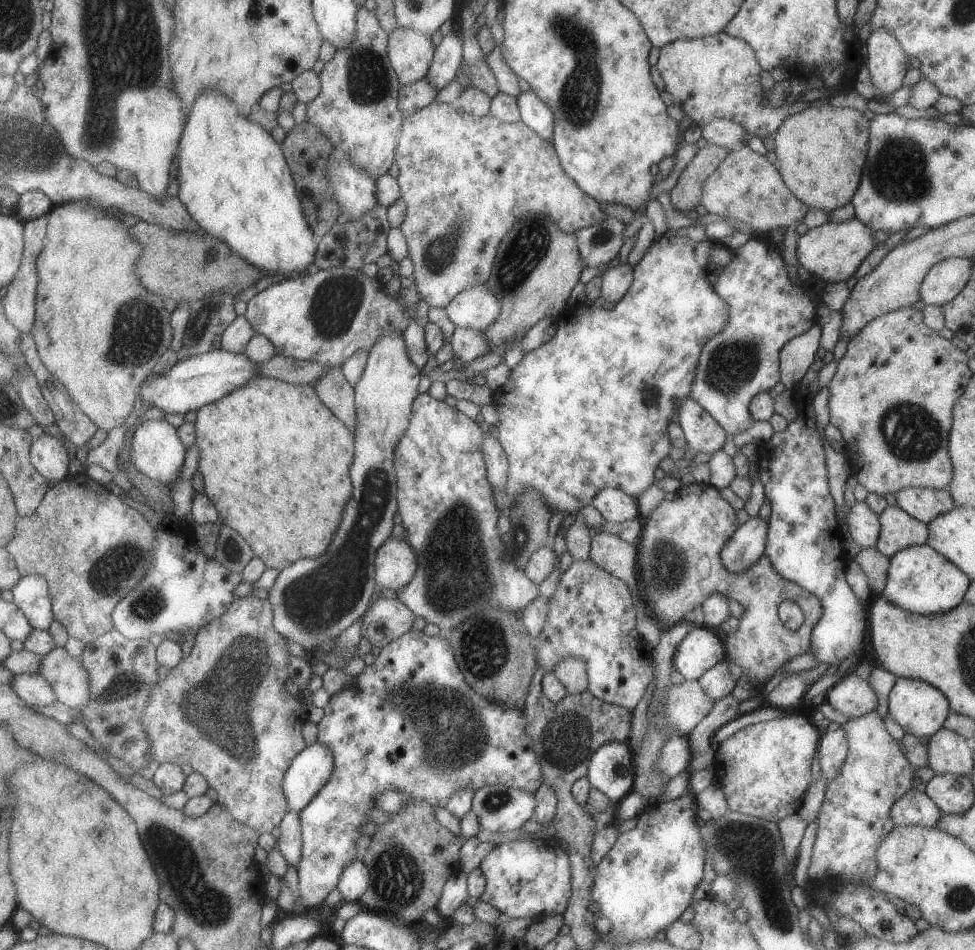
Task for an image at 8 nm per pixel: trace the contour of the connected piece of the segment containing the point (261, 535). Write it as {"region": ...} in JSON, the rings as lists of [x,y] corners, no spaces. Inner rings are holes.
{"region":[[[255,375],[245,385],[224,394],[223,398],[200,406],[195,411],[194,433],[194,444],[198,448],[197,470],[204,484],[203,493],[218,512],[218,517],[221,518],[220,524],[239,533],[251,547],[254,556],[263,561],[266,568],[280,571],[298,558],[313,558],[324,553],[323,550],[327,548],[327,544],[329,544],[329,540],[331,540],[331,536],[339,524],[343,504],[347,502],[349,494],[352,493],[347,468],[350,467],[353,460],[354,434],[319,400],[313,385],[292,385],[277,379]]]}

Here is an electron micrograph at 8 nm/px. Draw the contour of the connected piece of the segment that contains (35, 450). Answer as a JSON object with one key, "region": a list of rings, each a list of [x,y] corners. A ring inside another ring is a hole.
{"region":[[[46,433],[30,442],[30,461],[37,472],[47,480],[62,480],[69,474],[67,452],[63,443]]]}

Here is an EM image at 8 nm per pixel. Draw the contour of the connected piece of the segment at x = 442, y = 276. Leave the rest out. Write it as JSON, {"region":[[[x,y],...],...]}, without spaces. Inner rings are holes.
{"region":[[[435,98],[430,103],[427,103],[427,106],[404,117],[399,136],[396,140],[393,161],[395,161],[395,164],[398,166],[396,181],[400,188],[400,197],[406,206],[404,217],[399,228],[406,240],[408,248],[406,256],[409,257],[413,265],[412,280],[420,294],[422,306],[425,308],[444,308],[444,306],[448,302],[451,302],[451,299],[461,291],[474,286],[483,285],[484,282],[490,278],[490,270],[492,269],[493,259],[496,253],[495,248],[497,248],[499,240],[507,234],[507,230],[511,228],[511,224],[515,221],[519,221],[524,215],[528,215],[529,213],[533,213],[535,216],[540,215],[541,217],[545,215],[566,235],[576,233],[579,229],[591,226],[593,223],[598,223],[606,216],[599,207],[599,203],[588,194],[585,194],[575,184],[575,181],[564,173],[554,146],[543,137],[540,137],[521,119],[517,120],[517,122],[502,123],[490,114],[483,115],[482,117],[474,117],[458,111],[458,108],[454,104],[437,102]]]}

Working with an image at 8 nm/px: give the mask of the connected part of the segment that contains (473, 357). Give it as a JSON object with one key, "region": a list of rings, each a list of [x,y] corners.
{"region":[[[454,327],[450,341],[455,359],[462,363],[479,363],[481,356],[487,352],[487,343],[481,331]]]}

